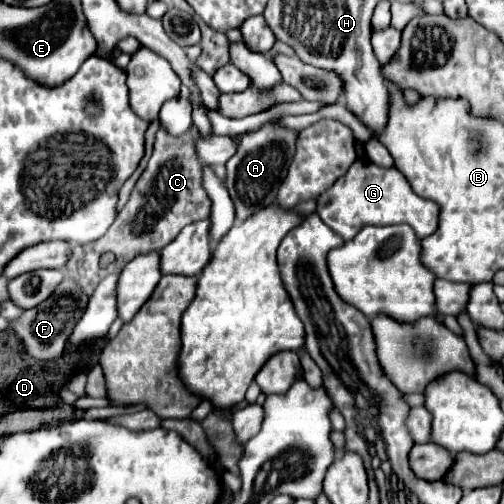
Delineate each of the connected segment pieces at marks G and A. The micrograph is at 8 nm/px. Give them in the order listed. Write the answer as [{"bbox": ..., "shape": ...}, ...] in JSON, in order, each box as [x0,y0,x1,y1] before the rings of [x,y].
[{"bbox":[318,159,440,241],"shape":[[[356,159],[348,173],[318,197],[318,215],[344,241],[350,241],[364,225],[398,225],[408,223],[418,239],[438,229],[440,207],[434,201],[416,195],[408,179],[396,167],[378,167],[368,159]]]},{"bbox":[226,119,298,221],"shape":[[[274,119],[266,121],[254,133],[246,133],[242,137],[236,155],[226,163],[226,181],[232,201],[236,205],[236,217],[240,221],[250,217],[254,211],[268,207],[276,199],[278,187],[282,179],[286,179],[286,171],[294,159],[296,139],[298,131],[280,127]]]}]

